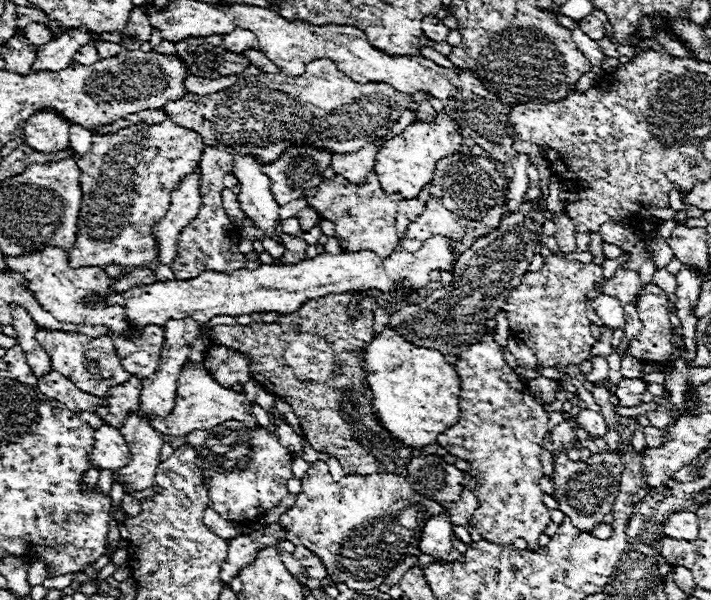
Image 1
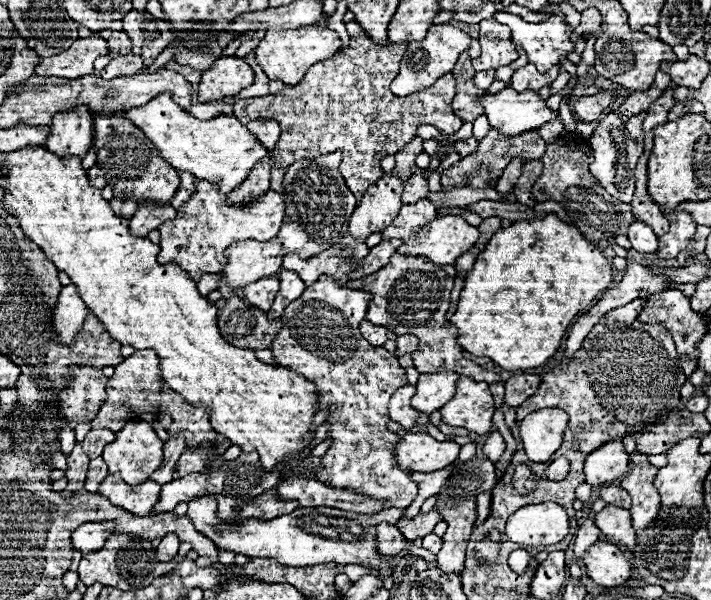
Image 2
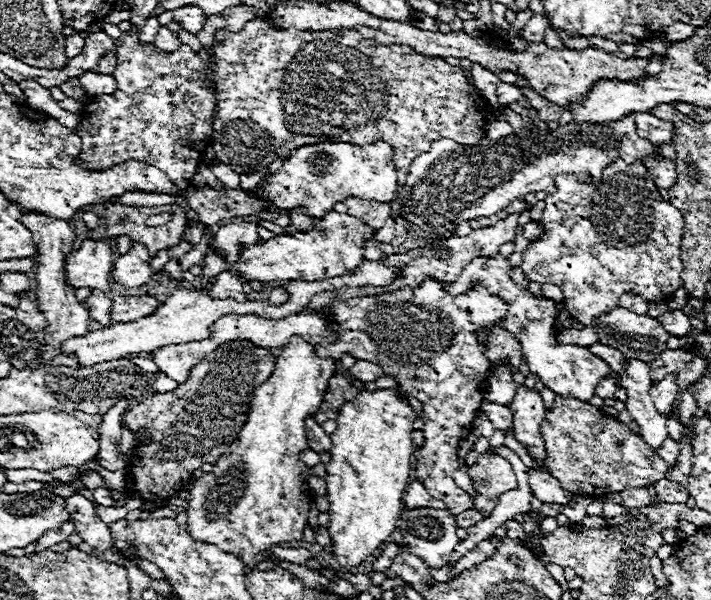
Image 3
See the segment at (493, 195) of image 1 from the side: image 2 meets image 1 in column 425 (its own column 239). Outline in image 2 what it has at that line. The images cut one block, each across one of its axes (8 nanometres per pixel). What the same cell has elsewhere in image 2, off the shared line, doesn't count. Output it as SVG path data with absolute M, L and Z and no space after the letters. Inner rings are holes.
M200 180L196 184L196 192L190 200L178 210L174 222L164 222L160 230L160 264L176 264L184 272L192 276L192 280L200 280L202 274L218 274L224 268L224 250L232 246L232 242L240 240L268 240L274 238L284 220L284 200L278 192L268 190L262 198L252 200L246 208L234 208L226 202L226 194L220 194L216 186Z

